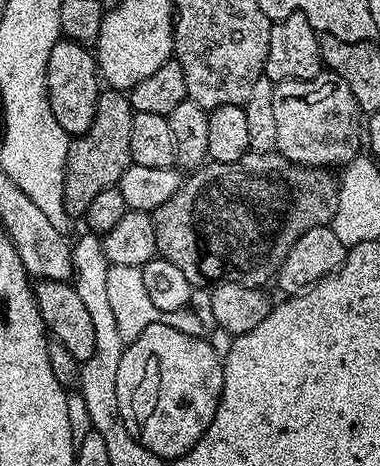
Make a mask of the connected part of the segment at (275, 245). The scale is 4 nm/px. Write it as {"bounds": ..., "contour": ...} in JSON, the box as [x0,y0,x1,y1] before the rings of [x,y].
{"bounds":[154,151,339,287],"contour":[[[249,151],[245,155],[241,155],[241,159],[237,159],[233,163],[217,163],[208,160],[199,166],[190,174],[191,177],[182,182],[179,190],[171,196],[169,201],[161,203],[161,207],[157,207],[154,211],[155,218],[155,251],[160,258],[172,261],[177,269],[185,275],[192,287],[214,287],[221,281],[232,281],[233,283],[241,283],[242,285],[253,285],[256,287],[266,286],[266,281],[276,276],[281,267],[281,263],[285,259],[285,255],[289,255],[289,247],[293,247],[293,243],[297,243],[297,239],[301,239],[301,235],[305,235],[305,231],[313,231],[313,227],[321,227],[322,225],[330,225],[333,215],[337,211],[337,195],[339,194],[339,183],[336,174],[327,169],[314,169],[311,165],[294,165],[292,161],[287,161],[278,151],[269,153],[257,153]]]}

